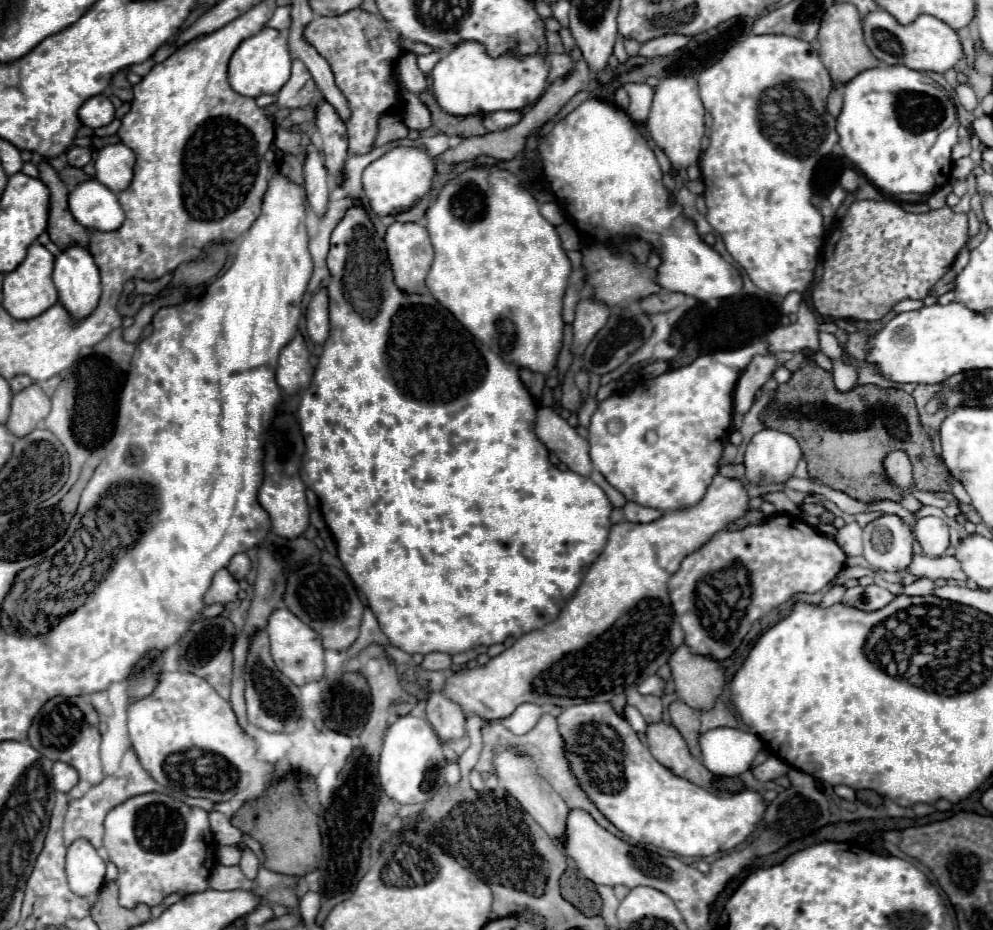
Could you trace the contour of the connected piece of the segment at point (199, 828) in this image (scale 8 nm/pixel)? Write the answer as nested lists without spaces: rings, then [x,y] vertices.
[[[150,792],[110,810],[104,828],[106,860],[118,868],[120,906],[128,910],[138,904],[158,906],[170,894],[194,894],[208,888],[208,876],[216,860],[206,810],[196,808],[194,814],[194,806],[166,794]]]

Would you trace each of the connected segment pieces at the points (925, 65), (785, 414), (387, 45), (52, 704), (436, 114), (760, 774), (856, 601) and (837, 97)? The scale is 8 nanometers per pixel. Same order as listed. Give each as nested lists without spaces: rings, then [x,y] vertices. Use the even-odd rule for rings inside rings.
[[[874,10],[862,18],[862,30],[870,52],[880,62],[886,64],[902,64],[912,70],[926,70],[926,72],[946,72],[954,68],[964,54],[958,32],[934,16],[920,16],[916,22],[904,26],[898,24],[890,12]]]
[[[808,362],[806,366],[796,370],[786,384],[780,384],[776,388],[774,398],[768,402],[768,406],[760,414],[760,422],[764,424],[764,428],[786,432],[798,440],[804,460],[808,462],[810,478],[816,478],[822,484],[834,490],[840,490],[860,502],[872,502],[872,500],[898,502],[900,500],[900,490],[894,488],[884,478],[884,470],[882,470],[882,458],[892,450],[908,452],[912,466],[914,466],[914,484],[918,490],[948,492],[948,470],[946,466],[938,462],[932,450],[932,442],[922,430],[912,396],[900,388],[878,388],[878,386],[858,388],[854,386],[848,392],[840,392],[836,390],[830,372],[822,370],[816,362]]]
[[[354,8],[332,18],[320,16],[308,24],[304,36],[330,64],[330,68],[334,70],[334,82],[348,102],[348,152],[358,156],[372,152],[378,136],[378,118],[382,114],[394,114],[396,108],[396,114],[400,114],[402,110],[402,102],[398,98],[400,86],[394,80],[394,68],[402,48],[398,46],[398,42],[394,42],[384,22],[376,14],[370,14],[362,8]]]
[[[56,696],[42,706],[36,714],[30,730],[28,730],[30,744],[48,760],[66,762],[70,764],[82,780],[88,784],[102,782],[102,766],[100,766],[100,732],[98,732],[98,714],[92,704],[88,704],[82,696],[66,698]]]
[[[422,92],[418,94],[420,102],[430,110],[432,114],[432,126],[438,128],[440,132],[448,134],[448,136],[462,136],[462,138],[468,138],[468,136],[476,136],[476,134],[484,134],[486,130],[482,128],[482,120],[478,116],[466,116],[466,118],[458,118],[458,116],[452,116],[452,114],[446,114],[432,92]]]
[[[768,756],[768,760],[756,768],[752,768],[752,774],[760,780],[760,782],[770,782],[770,780],[776,780],[780,776],[786,776],[788,772],[788,764],[782,762],[778,756]]]
[[[854,586],[846,590],[842,602],[848,606],[856,606],[860,610],[872,612],[872,610],[884,608],[892,600],[894,600],[894,594],[890,594],[882,586]]]
[[[834,88],[834,90],[830,92],[826,108],[828,108],[828,112],[830,112],[832,116],[838,116],[838,114],[840,114],[840,110],[842,110],[842,88]]]

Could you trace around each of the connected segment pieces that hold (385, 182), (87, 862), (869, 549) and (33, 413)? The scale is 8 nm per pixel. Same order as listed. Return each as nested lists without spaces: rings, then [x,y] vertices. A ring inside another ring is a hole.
[[[392,148],[382,158],[374,160],[362,174],[362,188],[368,198],[370,210],[382,218],[388,214],[400,214],[404,210],[410,210],[422,196],[430,192],[434,176],[434,160],[418,148]]]
[[[86,840],[74,842],[66,852],[68,886],[78,896],[98,894],[104,886],[106,862]]]
[[[882,514],[864,528],[864,558],[876,570],[904,572],[912,558],[912,528],[894,514]]]
[[[32,384],[26,390],[14,394],[12,414],[6,422],[6,428],[14,436],[22,438],[30,434],[30,430],[34,430],[38,422],[48,416],[48,412],[50,412],[50,398],[36,384]]]

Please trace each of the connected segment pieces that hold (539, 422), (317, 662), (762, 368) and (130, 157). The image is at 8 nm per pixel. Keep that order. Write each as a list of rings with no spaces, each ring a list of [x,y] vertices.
[[[540,406],[540,408],[538,408],[536,420],[534,420],[534,434],[536,434],[538,440],[540,440],[550,452],[554,452],[554,454],[560,458],[560,462],[564,462],[570,470],[574,470],[574,472],[578,472],[578,474],[588,476],[590,480],[594,480],[594,482],[606,492],[608,500],[610,500],[616,508],[622,508],[622,506],[626,504],[626,498],[624,498],[614,486],[610,486],[610,484],[606,482],[606,478],[604,478],[598,470],[592,468],[590,454],[588,454],[588,440],[584,440],[582,436],[578,436],[578,432],[576,432],[562,416],[558,416],[552,408],[548,408],[548,406]]]
[[[278,608],[270,616],[266,632],[270,638],[270,652],[272,652],[274,664],[296,686],[304,686],[308,682],[316,682],[322,678],[322,674],[324,674],[324,648],[322,648],[320,636],[314,630],[310,630],[310,626],[306,626],[302,620],[294,618],[294,614],[290,614],[290,610]]]
[[[772,354],[768,356],[754,356],[750,366],[742,372],[742,376],[736,382],[734,388],[734,412],[736,414],[746,414],[752,406],[754,392],[766,384],[766,380],[774,374],[776,370],[776,360]]]
[[[110,144],[100,148],[96,160],[96,180],[112,192],[122,192],[132,182],[132,168],[136,154],[124,144]]]

